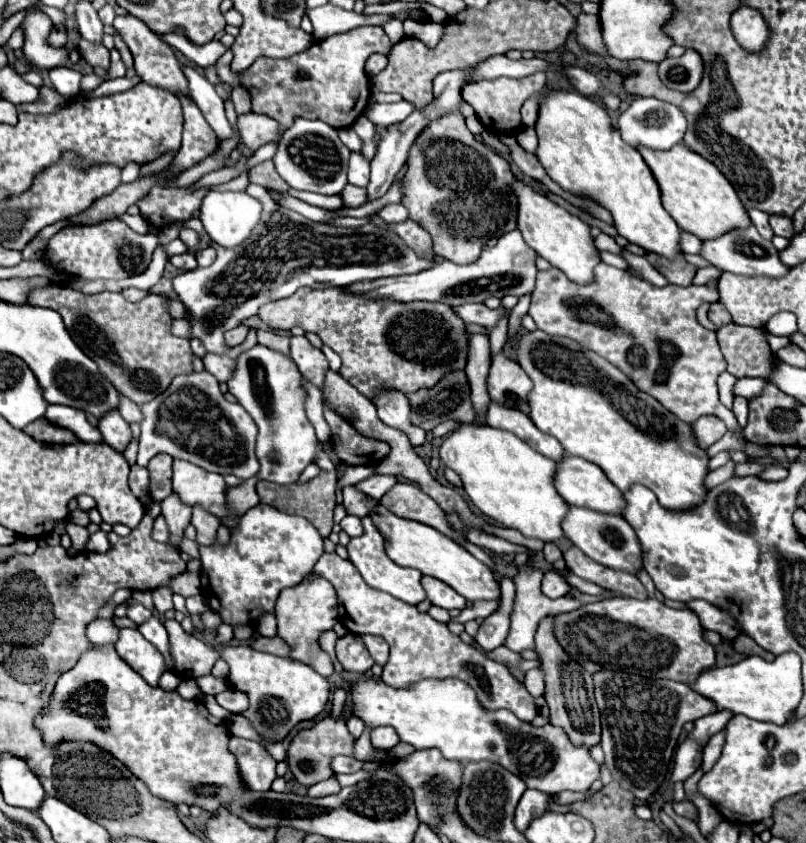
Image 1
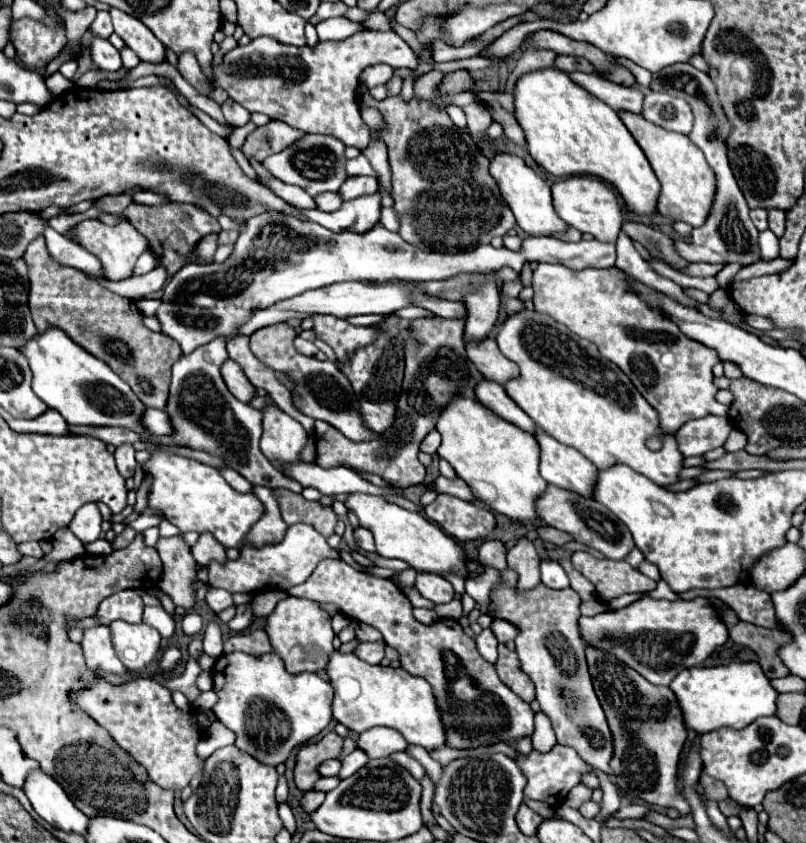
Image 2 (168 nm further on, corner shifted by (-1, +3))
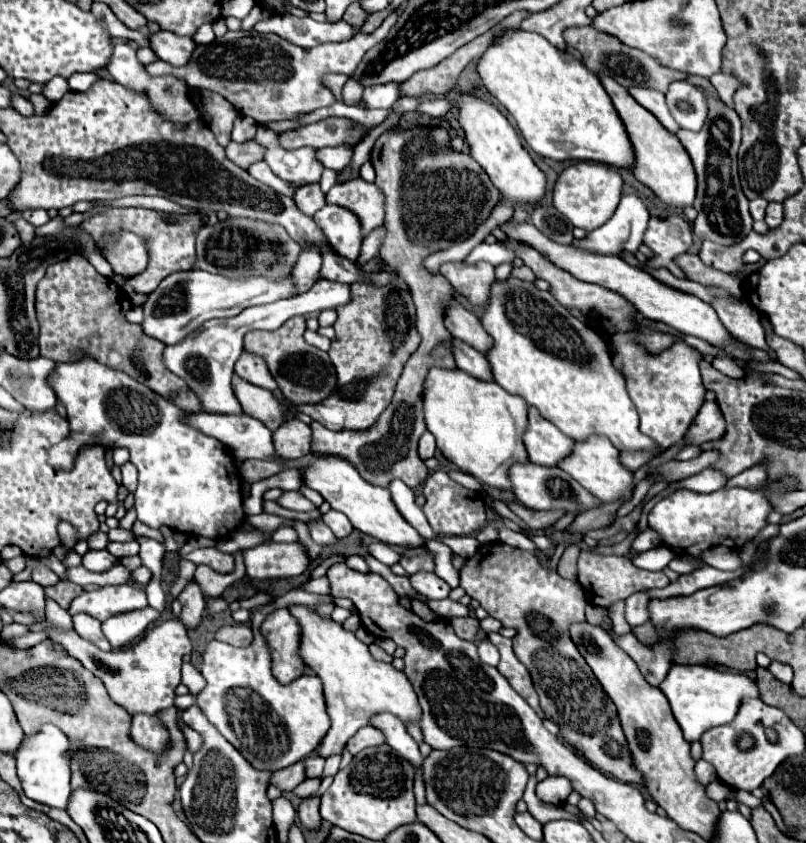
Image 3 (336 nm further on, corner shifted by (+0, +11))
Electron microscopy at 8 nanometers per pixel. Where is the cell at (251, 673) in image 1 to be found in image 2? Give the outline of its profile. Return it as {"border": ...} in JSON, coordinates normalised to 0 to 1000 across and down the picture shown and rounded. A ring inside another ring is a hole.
{"border":[[[308,775],[273,777],[263,791],[263,805],[266,805],[266,822],[270,824],[270,834],[263,839],[268,853],[293,870],[290,884],[298,891],[313,896],[328,907],[342,910],[347,905],[355,905],[362,888],[380,884],[412,855],[412,822],[414,822],[412,813],[407,813],[407,808],[397,805],[392,798],[357,801],[342,775],[328,775],[320,779]]]}

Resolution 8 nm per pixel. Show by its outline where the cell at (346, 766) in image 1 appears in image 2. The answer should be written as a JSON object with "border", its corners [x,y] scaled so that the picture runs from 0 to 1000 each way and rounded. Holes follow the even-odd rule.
{"border":[[[407,900],[407,903],[402,903],[397,910],[395,910],[395,917],[400,919],[400,922],[412,922],[412,919],[417,919],[419,915],[422,915],[422,903],[417,903],[417,900]]]}

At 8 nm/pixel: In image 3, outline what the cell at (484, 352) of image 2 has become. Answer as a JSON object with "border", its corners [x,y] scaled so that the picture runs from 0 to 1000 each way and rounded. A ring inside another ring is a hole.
{"border":[[[560,357],[560,364],[552,376],[552,386],[555,386],[555,390],[560,390],[560,397],[565,402],[577,405],[579,409],[592,414],[594,419],[604,419],[612,409],[609,397],[599,390],[592,374],[587,374],[582,367],[577,367],[567,357]]]}

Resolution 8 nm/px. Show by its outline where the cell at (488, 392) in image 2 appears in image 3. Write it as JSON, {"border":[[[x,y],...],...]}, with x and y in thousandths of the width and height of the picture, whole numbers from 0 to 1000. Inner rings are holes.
{"border":[[[565,402],[562,405],[562,421],[567,428],[567,435],[577,442],[582,442],[584,447],[592,447],[597,452],[612,452],[609,447],[609,435],[607,428],[599,419],[589,416],[587,412],[582,412],[579,407]]]}

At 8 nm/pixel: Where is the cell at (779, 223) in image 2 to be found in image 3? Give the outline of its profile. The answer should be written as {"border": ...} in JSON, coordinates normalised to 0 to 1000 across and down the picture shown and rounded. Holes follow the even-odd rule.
{"border":[[[954,241],[952,255],[949,255],[949,265],[957,272],[962,272],[962,269],[969,267],[969,262],[971,262],[971,243],[969,241]]]}

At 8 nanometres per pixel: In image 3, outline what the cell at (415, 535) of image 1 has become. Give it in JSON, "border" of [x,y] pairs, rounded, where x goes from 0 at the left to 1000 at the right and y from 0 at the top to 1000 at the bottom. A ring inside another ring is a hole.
{"border":[[[416,540],[396,542],[376,559],[376,571],[381,578],[396,582],[401,587],[401,592],[408,594],[416,606],[428,609],[443,630],[460,635],[480,647],[512,649],[512,651],[527,647],[527,639],[517,632],[517,628],[510,625],[507,618],[495,609],[483,582],[475,578],[460,575],[458,571],[450,571],[450,566],[445,566],[443,556],[435,549],[431,549]]]}

